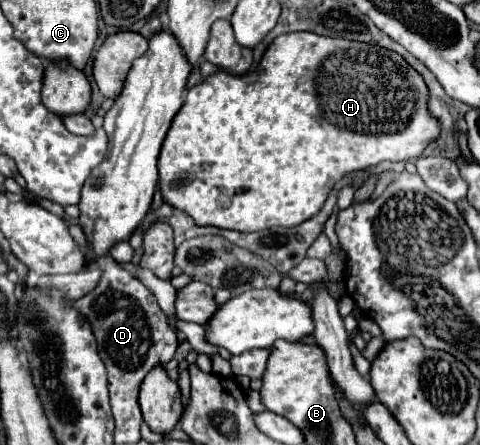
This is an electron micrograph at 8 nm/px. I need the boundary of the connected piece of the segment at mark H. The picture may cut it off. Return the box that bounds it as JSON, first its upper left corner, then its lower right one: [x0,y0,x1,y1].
[158,33,440,231]

